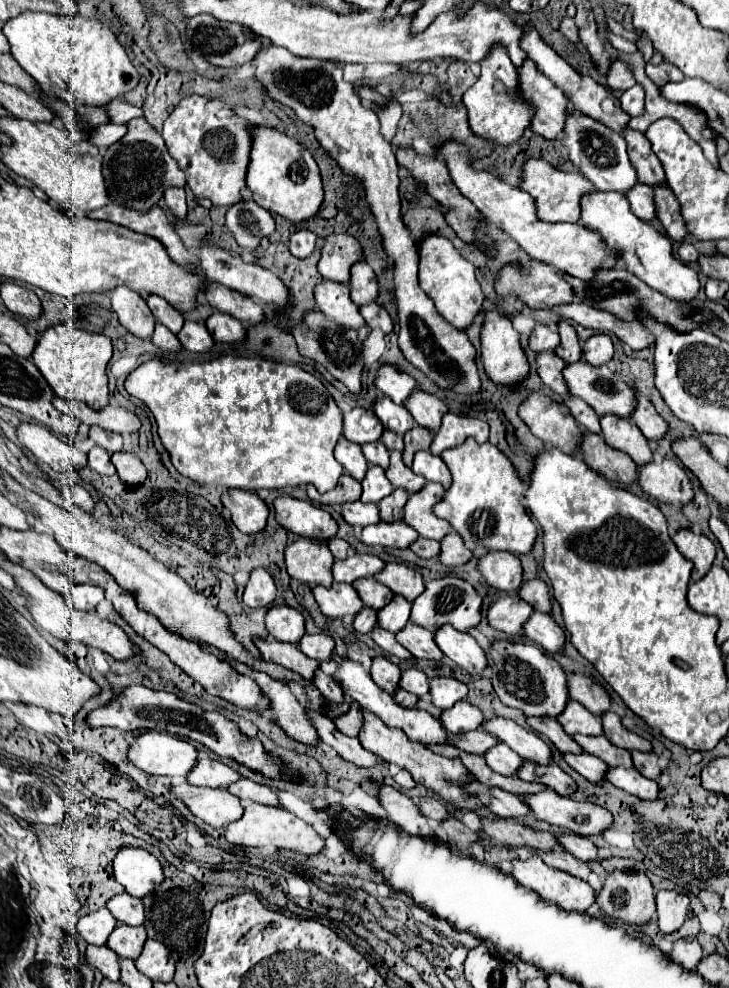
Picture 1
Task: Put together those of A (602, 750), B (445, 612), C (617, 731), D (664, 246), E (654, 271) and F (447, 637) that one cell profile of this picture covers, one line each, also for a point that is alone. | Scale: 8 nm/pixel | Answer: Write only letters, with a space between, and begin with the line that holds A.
A
B
C
D E
F

